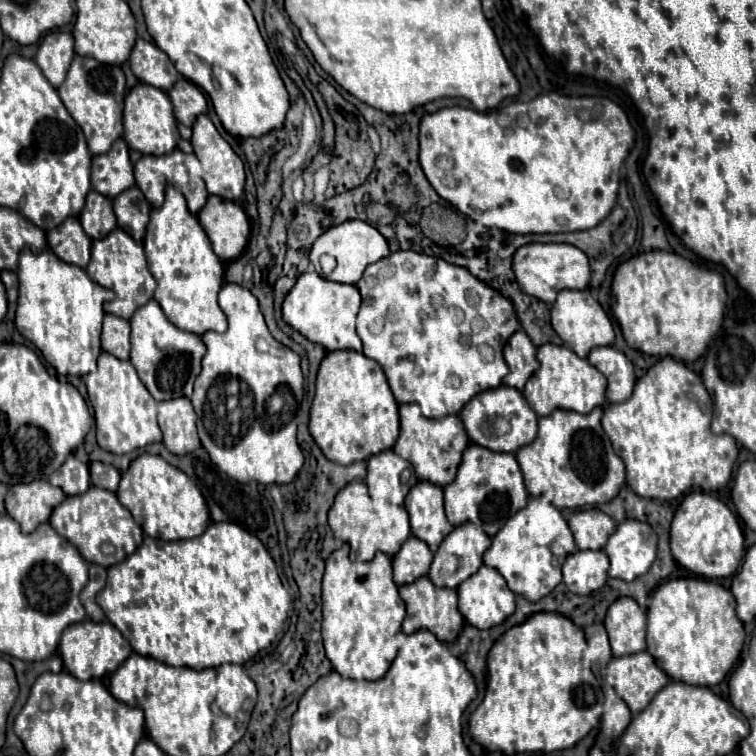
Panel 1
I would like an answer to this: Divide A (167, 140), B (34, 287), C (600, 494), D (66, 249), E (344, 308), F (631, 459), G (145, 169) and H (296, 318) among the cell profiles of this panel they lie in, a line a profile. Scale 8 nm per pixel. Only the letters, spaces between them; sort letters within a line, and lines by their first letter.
A
B
C
D
E H
F
G

